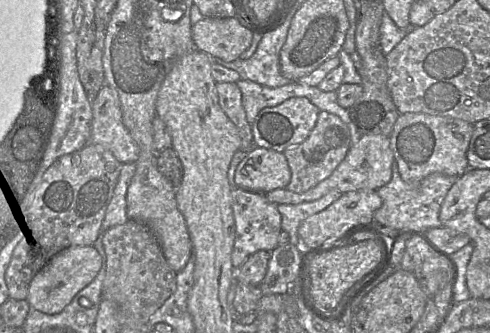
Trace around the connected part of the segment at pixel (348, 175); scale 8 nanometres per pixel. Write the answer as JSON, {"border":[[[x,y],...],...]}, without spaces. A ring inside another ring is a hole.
{"border":[[[363,135],[355,144],[351,145],[346,157],[334,172],[315,187],[303,193],[294,193],[287,188],[276,189],[265,194],[265,197],[275,204],[295,205],[316,201],[332,190],[338,190],[343,194],[356,190],[377,190],[391,180],[394,160],[389,137],[384,135]]]}

